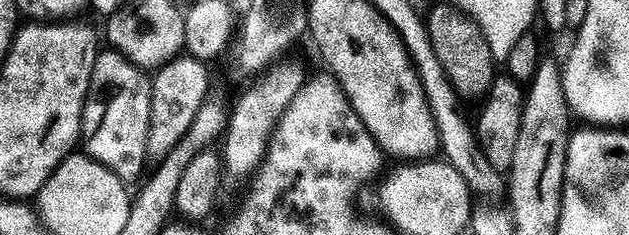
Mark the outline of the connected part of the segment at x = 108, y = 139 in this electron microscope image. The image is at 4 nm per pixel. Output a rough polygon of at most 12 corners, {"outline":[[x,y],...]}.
{"outline":[[98,55],[81,115],[86,155],[127,186],[146,171],[150,73]]}

